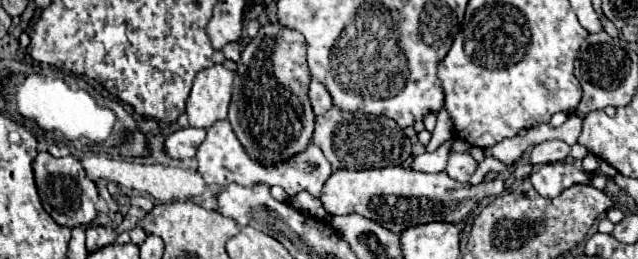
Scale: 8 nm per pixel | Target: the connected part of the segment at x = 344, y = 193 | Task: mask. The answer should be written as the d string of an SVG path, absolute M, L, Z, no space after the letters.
M389 166L381 170L357 170L357 172L335 170L325 180L319 200L331 216L357 212L369 220L377 220L381 226L399 234L413 224L427 224L429 220L461 222L469 212L477 208L481 198L499 196L501 192L503 192L503 180L499 178L493 182L481 182L479 186L469 186L449 178L445 172L425 174L403 166Z

